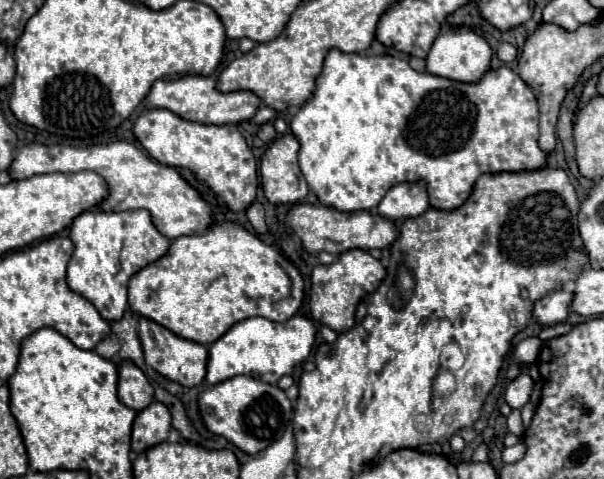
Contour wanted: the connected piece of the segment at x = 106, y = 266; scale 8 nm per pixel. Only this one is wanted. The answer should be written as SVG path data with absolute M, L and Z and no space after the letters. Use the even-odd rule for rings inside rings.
M146 209L136 211L84 211L70 227L74 253L68 263L68 287L86 297L106 321L122 319L126 311L126 287L132 275L158 261L170 249L166 239L152 223Z

